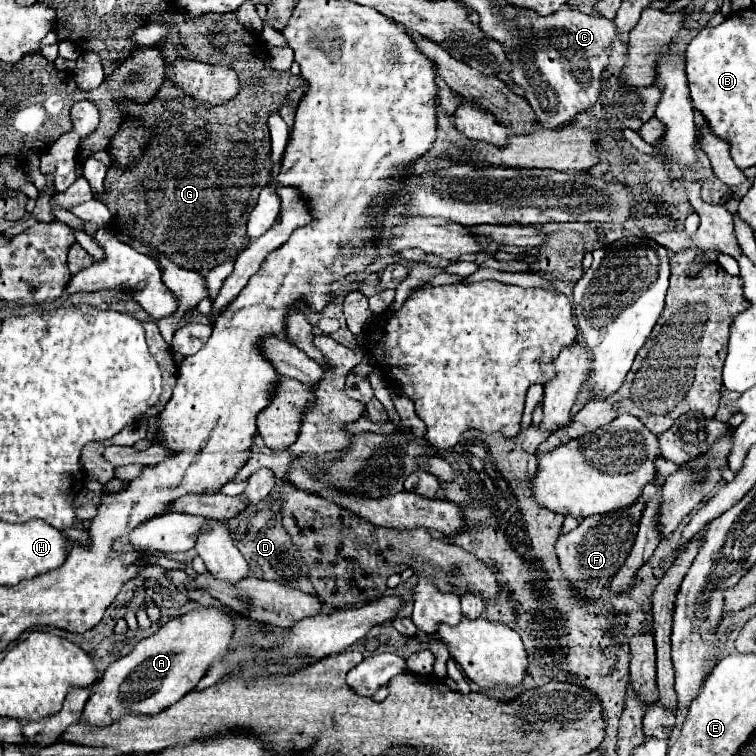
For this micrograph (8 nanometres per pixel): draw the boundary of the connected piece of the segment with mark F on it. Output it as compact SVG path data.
M639 500L635 508L625 508L603 516L589 516L589 520L581 520L581 524L575 530L559 538L555 554L559 558L563 576L569 580L573 592L577 592L575 596L589 602L597 602L601 598L603 588L609 586L611 578L619 572L619 568L623 566L625 558L633 548L641 512L643 512L643 500Z

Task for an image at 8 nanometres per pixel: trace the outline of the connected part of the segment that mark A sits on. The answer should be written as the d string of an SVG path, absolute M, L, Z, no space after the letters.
M199 608L197 612L191 612L191 614L185 614L181 618L167 622L165 626L159 628L157 634L153 634L147 640L141 640L133 648L131 654L127 654L125 658L111 664L109 670L103 674L103 678L97 684L93 684L91 696L85 704L81 720L89 726L101 728L101 726L115 724L123 716L129 716L129 714L155 716L155 714L163 712L165 708L169 708L171 704L181 700L187 692L191 692L197 686L197 682L207 674L207 670L213 666L213 662L217 662L225 656L231 636L233 636L233 616L225 614L217 608Z

